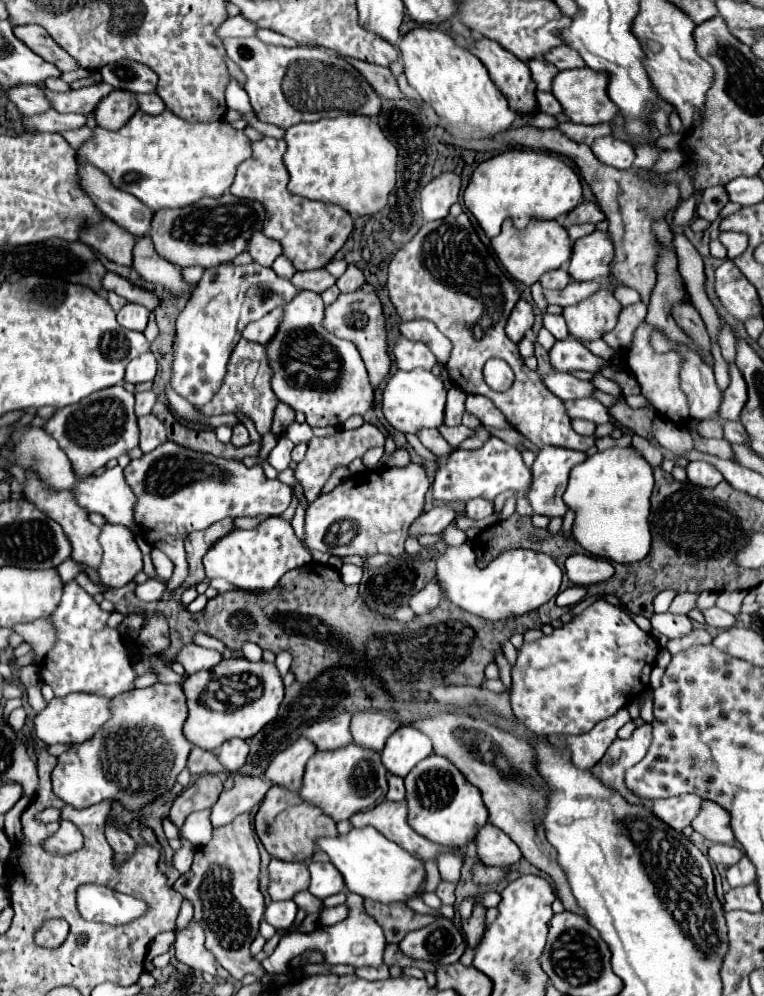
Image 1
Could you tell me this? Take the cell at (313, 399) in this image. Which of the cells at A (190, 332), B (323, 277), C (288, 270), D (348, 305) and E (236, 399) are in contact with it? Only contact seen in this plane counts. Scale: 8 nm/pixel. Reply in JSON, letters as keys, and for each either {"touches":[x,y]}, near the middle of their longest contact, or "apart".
{"A":{"touches":[292,298]},"B":{"touches":[311,290]},"C":"apart","D":{"touches":[352,345]},"E":{"touches":[272,374]}}

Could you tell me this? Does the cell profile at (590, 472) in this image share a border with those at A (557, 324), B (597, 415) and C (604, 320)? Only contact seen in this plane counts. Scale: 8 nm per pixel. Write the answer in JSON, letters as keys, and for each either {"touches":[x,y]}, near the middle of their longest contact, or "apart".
{"A":"apart","B":"apart","C":"apart"}

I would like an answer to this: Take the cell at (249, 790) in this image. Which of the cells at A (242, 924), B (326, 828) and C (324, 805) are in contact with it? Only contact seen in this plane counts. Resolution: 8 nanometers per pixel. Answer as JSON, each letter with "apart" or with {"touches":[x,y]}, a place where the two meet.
{"A":{"touches":[232,820]},"B":{"touches":[265,794]},"C":"apart"}

